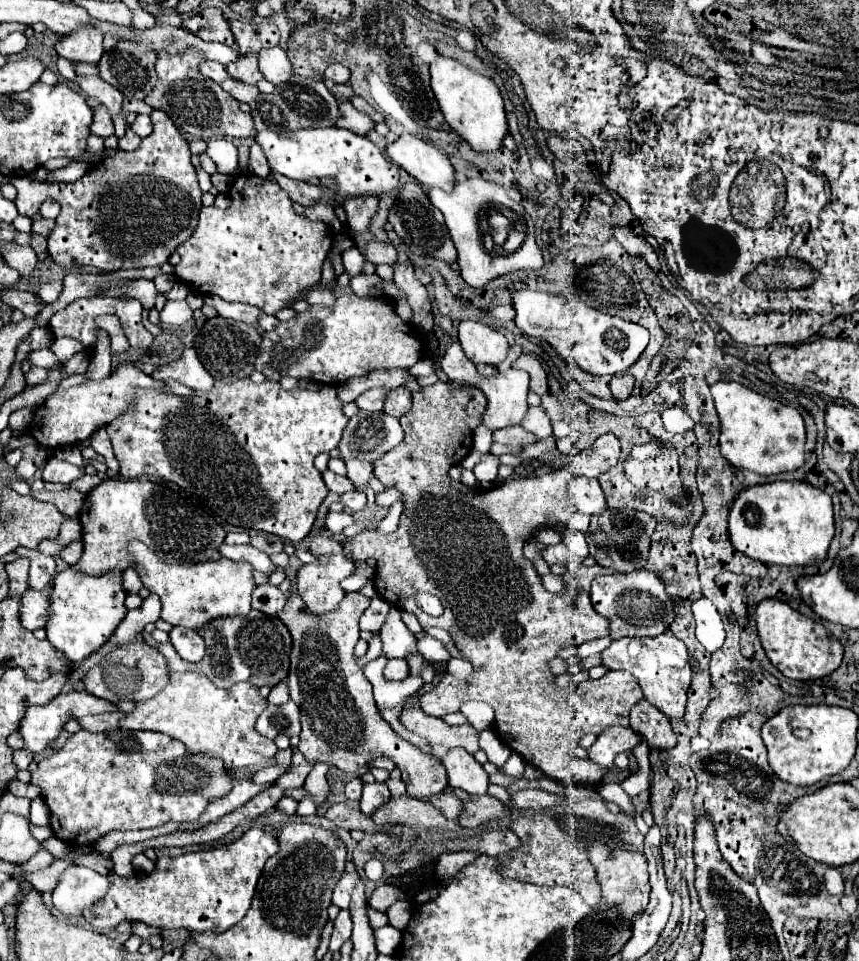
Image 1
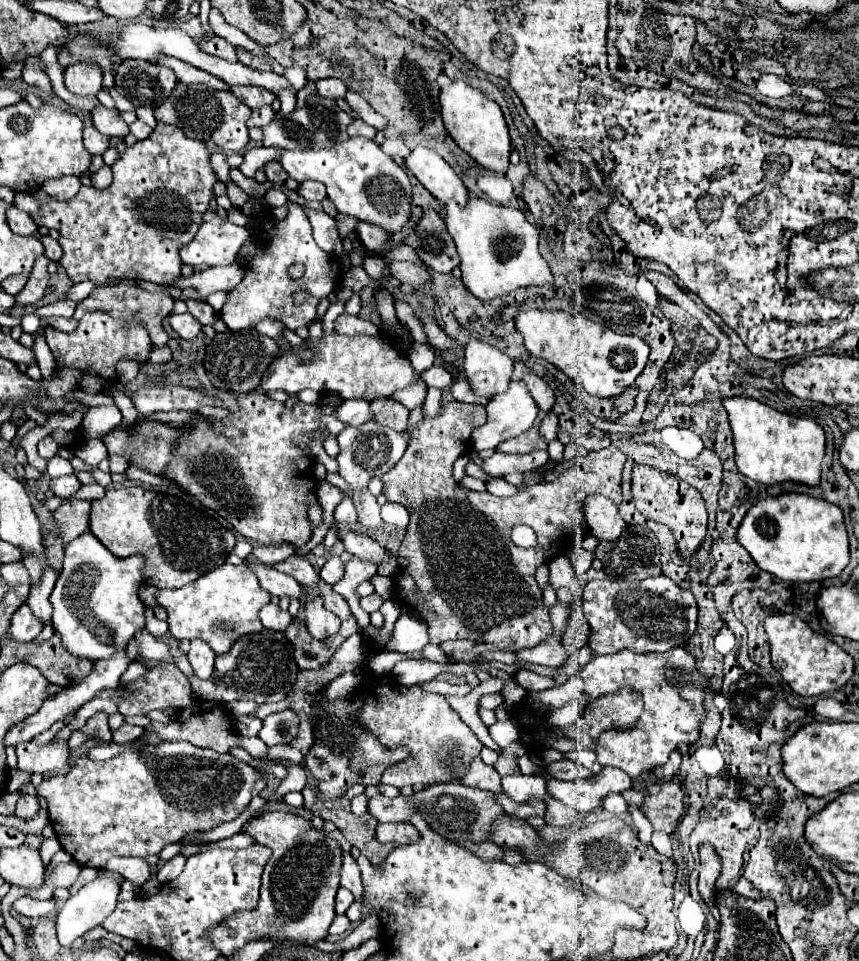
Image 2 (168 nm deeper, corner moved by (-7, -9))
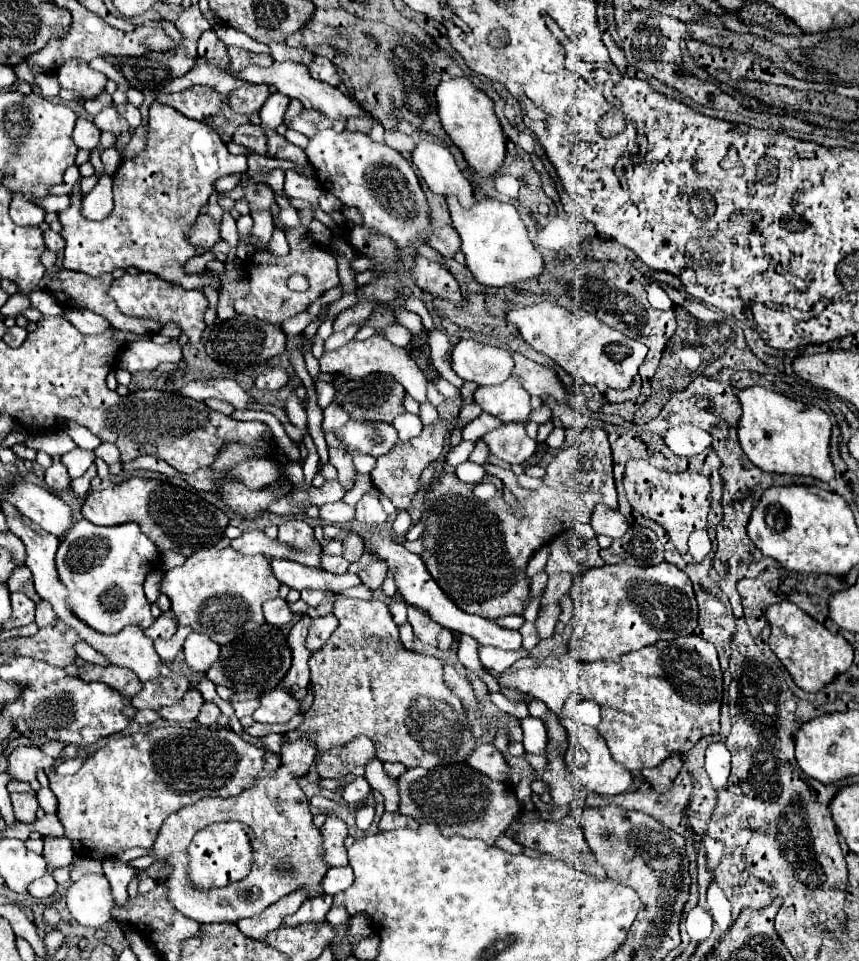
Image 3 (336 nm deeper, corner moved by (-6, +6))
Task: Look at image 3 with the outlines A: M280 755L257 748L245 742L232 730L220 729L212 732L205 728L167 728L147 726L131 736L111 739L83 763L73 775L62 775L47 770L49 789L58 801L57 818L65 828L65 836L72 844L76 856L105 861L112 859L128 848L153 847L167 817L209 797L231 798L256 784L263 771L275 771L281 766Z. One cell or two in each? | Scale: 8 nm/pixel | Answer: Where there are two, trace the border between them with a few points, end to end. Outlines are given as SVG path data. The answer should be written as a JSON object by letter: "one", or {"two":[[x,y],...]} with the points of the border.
{"A":"one"}

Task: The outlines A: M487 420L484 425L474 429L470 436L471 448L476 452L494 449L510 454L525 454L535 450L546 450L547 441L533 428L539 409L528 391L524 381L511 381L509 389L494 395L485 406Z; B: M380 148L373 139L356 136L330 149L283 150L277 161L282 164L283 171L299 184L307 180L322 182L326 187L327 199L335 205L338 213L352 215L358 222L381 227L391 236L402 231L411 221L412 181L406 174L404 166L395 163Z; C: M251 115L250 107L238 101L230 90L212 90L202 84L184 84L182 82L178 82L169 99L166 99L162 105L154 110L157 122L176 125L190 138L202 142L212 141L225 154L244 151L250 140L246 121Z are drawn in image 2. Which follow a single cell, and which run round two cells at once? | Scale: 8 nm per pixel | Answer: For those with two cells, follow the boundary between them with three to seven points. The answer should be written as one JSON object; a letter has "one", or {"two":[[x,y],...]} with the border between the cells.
{"A":{"two":[[532,428],[530,427],[516,436],[503,440],[496,449]]},"B":"one","C":"one"}

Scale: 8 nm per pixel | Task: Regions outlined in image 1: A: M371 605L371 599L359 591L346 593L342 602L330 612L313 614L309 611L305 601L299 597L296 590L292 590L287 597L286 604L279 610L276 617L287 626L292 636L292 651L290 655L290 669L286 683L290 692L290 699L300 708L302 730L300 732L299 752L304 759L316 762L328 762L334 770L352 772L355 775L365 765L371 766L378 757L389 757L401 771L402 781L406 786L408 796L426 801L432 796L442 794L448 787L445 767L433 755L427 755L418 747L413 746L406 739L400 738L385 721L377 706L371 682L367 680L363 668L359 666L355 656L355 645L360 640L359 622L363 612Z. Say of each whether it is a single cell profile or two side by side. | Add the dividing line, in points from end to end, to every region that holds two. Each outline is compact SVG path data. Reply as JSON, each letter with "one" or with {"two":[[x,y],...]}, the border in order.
{"A":"one"}

